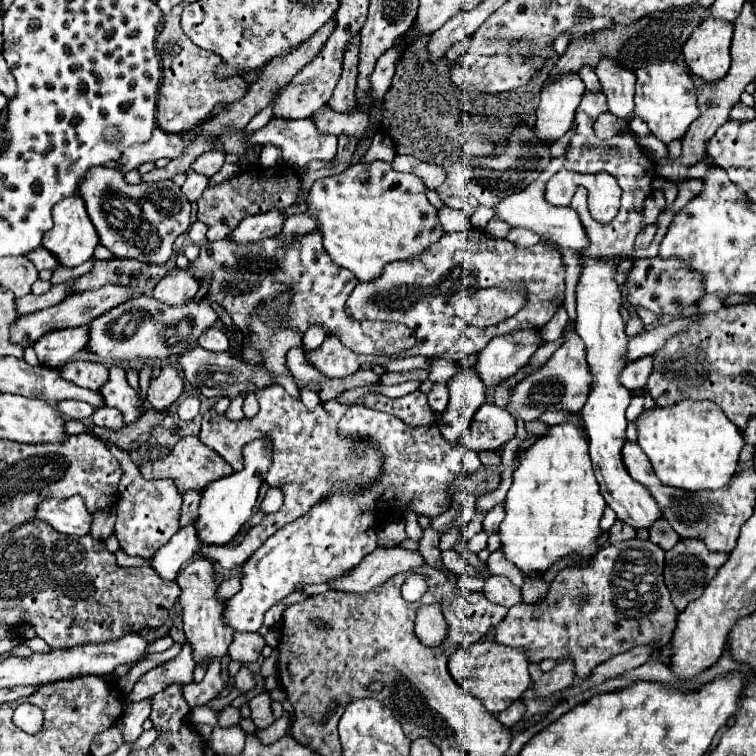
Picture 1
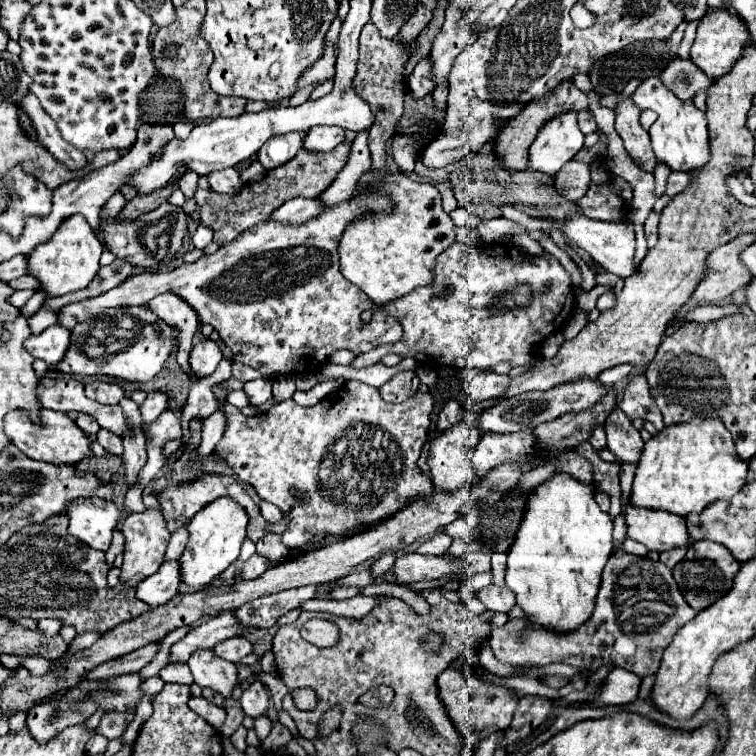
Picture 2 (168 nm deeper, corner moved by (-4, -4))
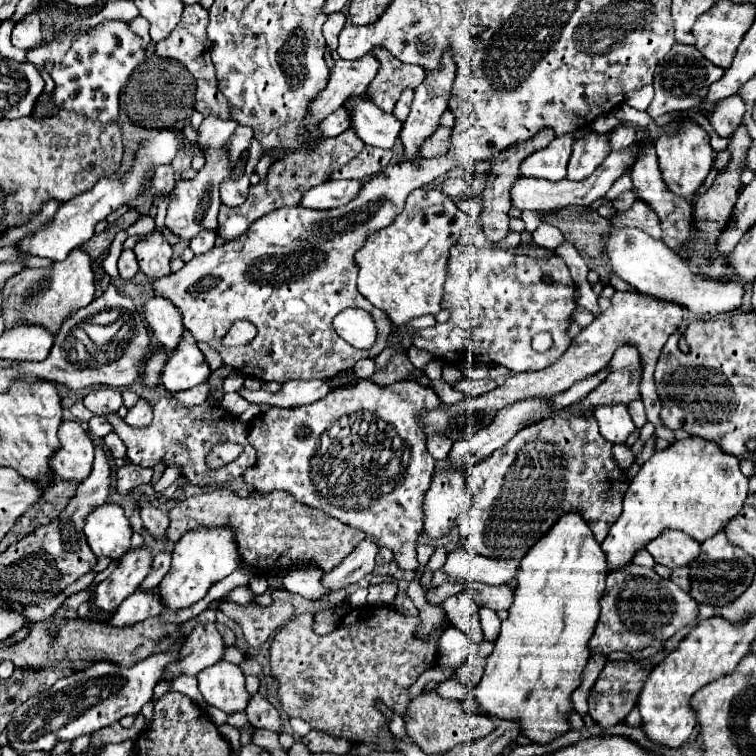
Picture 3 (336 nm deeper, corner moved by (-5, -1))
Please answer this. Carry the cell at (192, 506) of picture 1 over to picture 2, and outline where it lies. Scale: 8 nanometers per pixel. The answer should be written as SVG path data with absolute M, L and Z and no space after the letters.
M189 520L185 522L185 526L181 526L177 532L173 532L171 536L171 542L167 546L167 552L165 552L165 560L177 560L181 558L183 550L185 550L185 544L187 544L187 538L189 538Z

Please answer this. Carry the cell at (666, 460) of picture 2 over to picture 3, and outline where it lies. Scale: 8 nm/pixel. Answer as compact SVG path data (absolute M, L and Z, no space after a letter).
M702 437L680 439L664 451L656 451L636 473L626 495L618 521L602 543L608 571L620 571L634 555L662 535L666 529L682 531L704 543L734 519L748 497L748 477L742 475L738 459L726 455L716 443Z

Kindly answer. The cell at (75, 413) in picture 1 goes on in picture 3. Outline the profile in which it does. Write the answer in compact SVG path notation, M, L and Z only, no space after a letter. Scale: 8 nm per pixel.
M92 417L90 423L88 423L88 427L90 427L90 433L94 437L98 437L98 439L102 439L104 435L108 435L108 433L114 431L114 427L110 425L110 421L106 417Z

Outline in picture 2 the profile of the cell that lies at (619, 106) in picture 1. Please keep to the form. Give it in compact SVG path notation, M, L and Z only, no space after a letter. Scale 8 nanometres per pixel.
M623 98L617 102L615 108L615 130L625 142L625 150L629 156L647 172L653 172L657 158L653 158L651 142L647 130L641 128L639 124L641 110L635 106L631 98Z

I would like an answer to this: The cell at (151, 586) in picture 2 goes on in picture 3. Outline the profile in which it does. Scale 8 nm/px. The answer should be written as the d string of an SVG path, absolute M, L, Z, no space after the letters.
M136 591L130 595L130 599L124 599L118 611L106 621L110 627L132 627L144 619L156 617L162 613L162 605L158 603L158 591L152 591L150 595L142 595L142 591Z

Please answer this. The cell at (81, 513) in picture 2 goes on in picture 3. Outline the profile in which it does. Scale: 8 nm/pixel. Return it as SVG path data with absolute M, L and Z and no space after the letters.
M116 503L96 507L86 519L84 533L96 557L108 557L112 561L120 561L132 549L130 521L124 517L124 509Z

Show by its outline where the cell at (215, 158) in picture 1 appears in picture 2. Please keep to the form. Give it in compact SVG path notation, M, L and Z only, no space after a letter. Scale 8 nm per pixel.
M225 168L225 170L219 170L219 172L211 172L207 176L207 180L211 184L211 190L221 192L221 194L237 192L243 186L243 182L239 178L239 172L235 168Z

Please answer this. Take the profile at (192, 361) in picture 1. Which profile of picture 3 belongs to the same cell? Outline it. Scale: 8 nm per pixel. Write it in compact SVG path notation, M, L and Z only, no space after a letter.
M152 297L142 305L144 319L154 337L168 349L174 349L186 331L180 311L164 297Z

